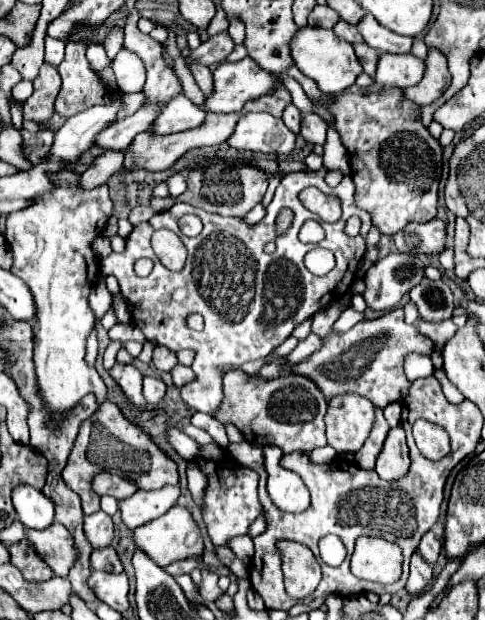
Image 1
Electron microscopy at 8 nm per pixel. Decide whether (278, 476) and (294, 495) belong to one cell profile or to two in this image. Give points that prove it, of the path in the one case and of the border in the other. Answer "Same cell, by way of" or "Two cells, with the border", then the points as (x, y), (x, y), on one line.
Same cell, by way of (289, 483)

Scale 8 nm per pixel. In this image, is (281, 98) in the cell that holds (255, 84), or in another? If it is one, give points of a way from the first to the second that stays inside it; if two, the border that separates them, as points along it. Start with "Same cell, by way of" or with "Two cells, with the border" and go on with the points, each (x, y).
Two cells, with the border (242, 113), (247, 101), (258, 99), (261, 95), (274, 91), (278, 84)

